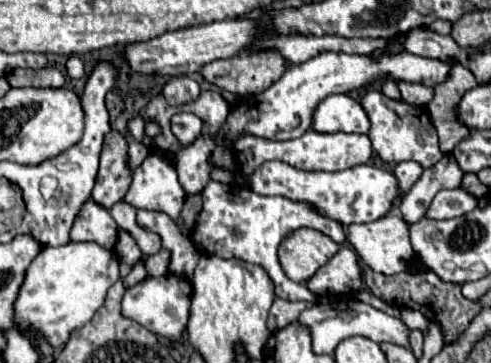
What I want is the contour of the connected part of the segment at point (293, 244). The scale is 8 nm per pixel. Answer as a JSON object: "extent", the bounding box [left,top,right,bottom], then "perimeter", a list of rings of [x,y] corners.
{"extent":[278,229,340,283],"perimeter":[[[298,229],[282,241],[278,257],[288,279],[296,283],[306,283],[338,251],[340,245],[320,231]]]}

